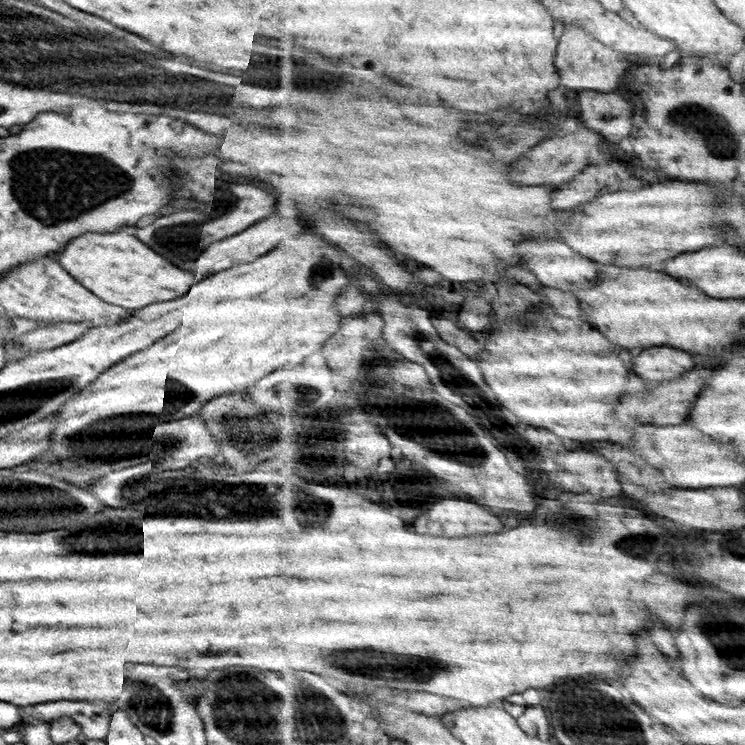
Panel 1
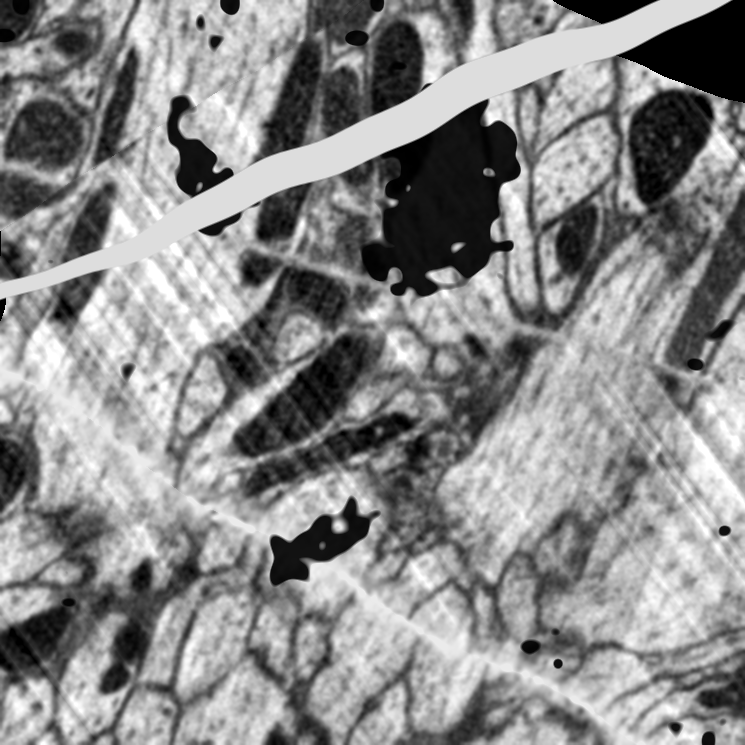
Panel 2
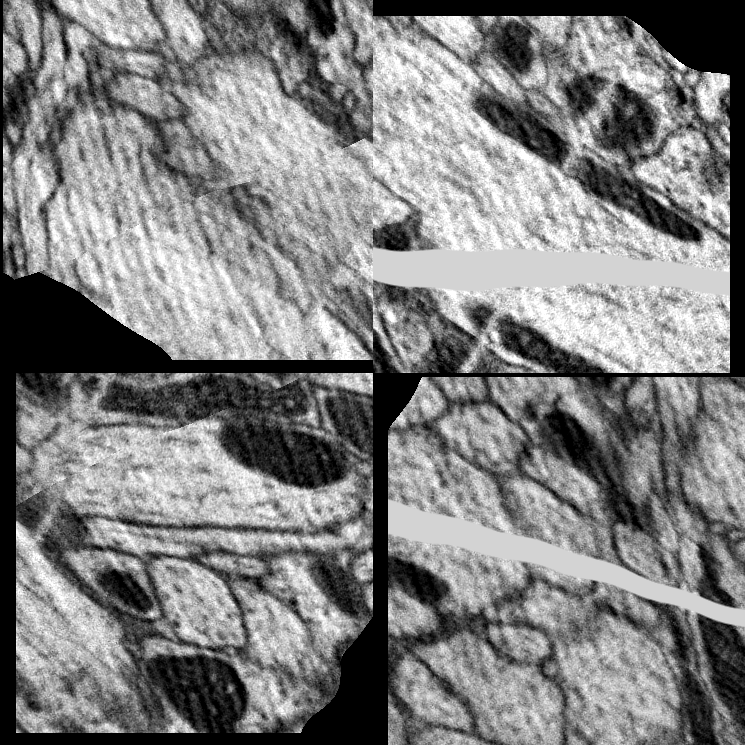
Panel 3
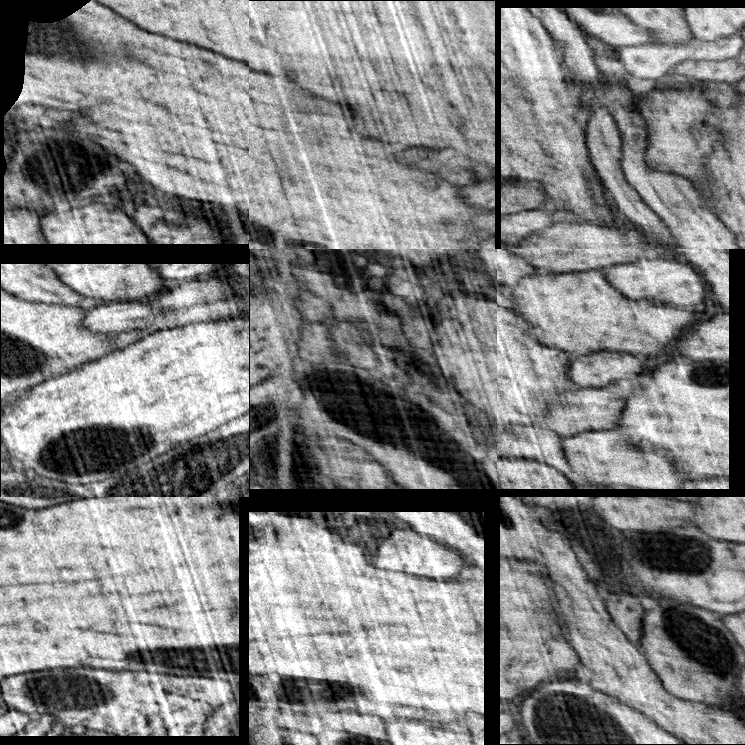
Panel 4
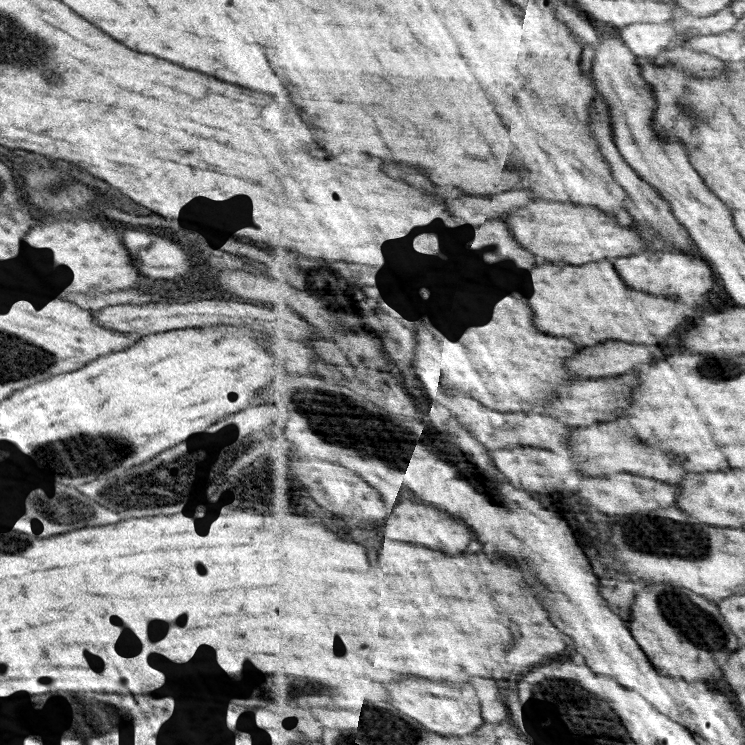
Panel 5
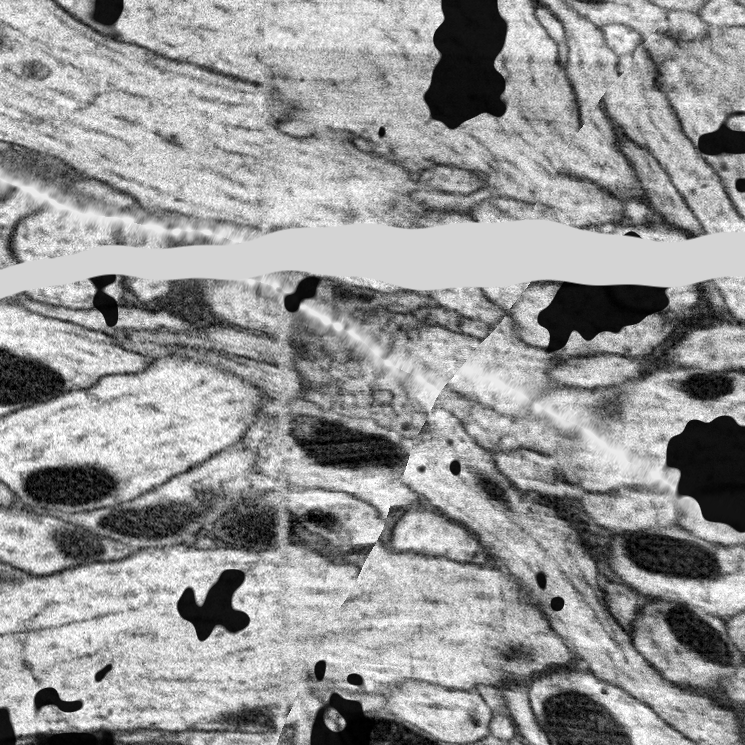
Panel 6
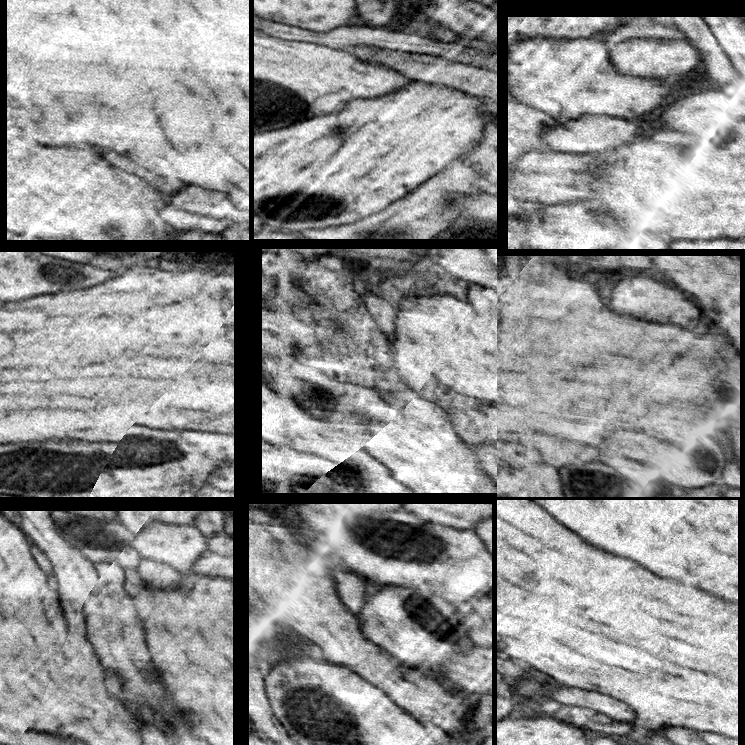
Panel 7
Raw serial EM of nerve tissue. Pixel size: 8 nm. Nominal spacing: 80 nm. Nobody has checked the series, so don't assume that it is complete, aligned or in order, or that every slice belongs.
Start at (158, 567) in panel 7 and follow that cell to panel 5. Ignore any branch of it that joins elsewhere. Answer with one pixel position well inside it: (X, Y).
(693, 61)

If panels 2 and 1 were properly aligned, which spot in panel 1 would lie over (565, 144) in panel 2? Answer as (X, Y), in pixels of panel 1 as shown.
(93, 283)

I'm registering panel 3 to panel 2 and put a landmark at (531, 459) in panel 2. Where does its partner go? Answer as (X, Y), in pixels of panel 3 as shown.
(261, 139)

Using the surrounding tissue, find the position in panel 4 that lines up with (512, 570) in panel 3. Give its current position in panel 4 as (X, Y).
(655, 425)

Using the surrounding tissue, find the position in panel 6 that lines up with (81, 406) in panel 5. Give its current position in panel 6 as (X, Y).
(83, 426)

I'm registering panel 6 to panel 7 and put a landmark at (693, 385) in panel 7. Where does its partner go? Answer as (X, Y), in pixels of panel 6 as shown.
(465, 624)

